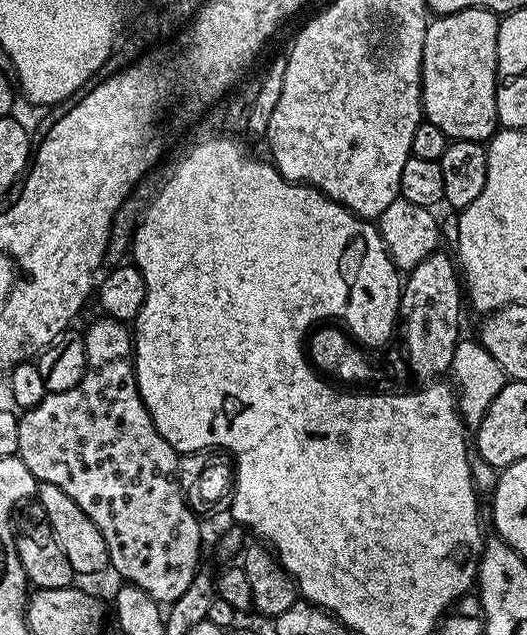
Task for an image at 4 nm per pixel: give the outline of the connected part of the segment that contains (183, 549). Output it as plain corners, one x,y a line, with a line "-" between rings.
99,315
85,332
85,340
87,374
77,387
48,393
39,405
19,417
17,455
29,467
36,482
61,487
97,523
107,544
110,568
116,569
126,584
141,587
141,591
160,603
176,601
189,591
189,583
200,572
199,548
203,545
200,518
190,504
183,502
185,489
177,476
180,454
159,434
139,394
132,330
114,317

